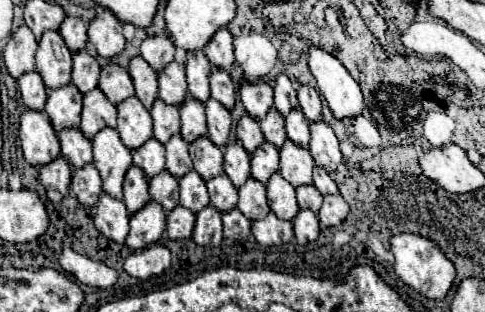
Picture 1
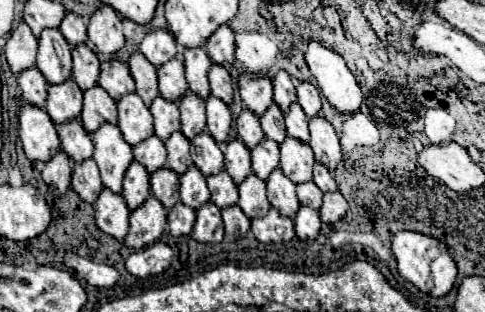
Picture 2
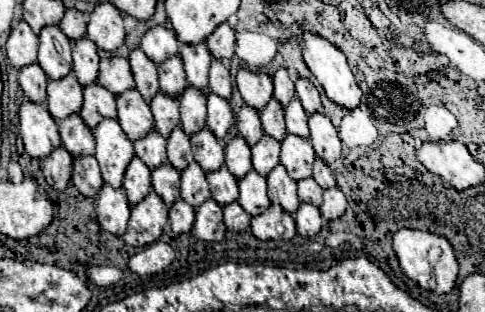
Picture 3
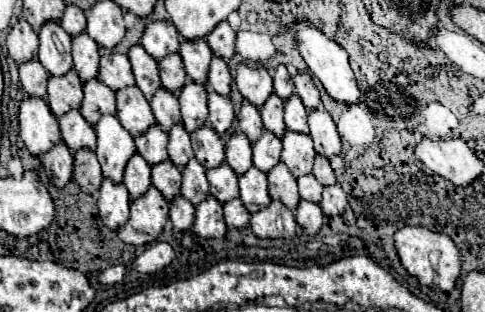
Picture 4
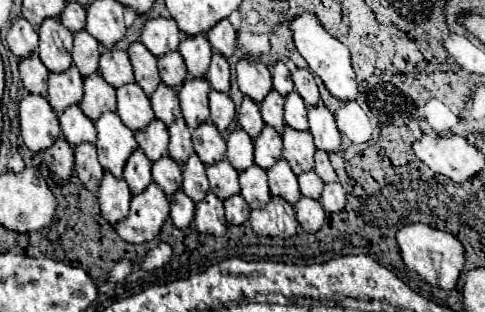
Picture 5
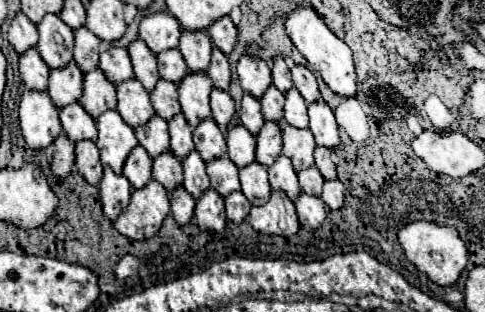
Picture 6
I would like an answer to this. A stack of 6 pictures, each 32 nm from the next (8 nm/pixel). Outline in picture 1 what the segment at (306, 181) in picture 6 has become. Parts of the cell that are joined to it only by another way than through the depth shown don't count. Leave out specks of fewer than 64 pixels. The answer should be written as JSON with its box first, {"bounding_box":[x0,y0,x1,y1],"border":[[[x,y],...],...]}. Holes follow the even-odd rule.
{"bounding_box":[296,186,322,212],"border":[[[300,186],[300,188],[296,188],[296,198],[298,198],[298,208],[300,210],[304,210],[304,208],[308,208],[312,212],[320,210],[322,194],[314,186]]]}

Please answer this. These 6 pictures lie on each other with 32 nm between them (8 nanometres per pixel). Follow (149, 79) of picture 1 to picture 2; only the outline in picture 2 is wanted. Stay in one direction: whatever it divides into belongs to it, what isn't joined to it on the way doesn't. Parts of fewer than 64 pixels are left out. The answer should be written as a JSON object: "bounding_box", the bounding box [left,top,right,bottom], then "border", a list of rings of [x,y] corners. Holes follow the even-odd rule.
{"bounding_box":[130,54,158,106],"border":[[[132,54],[130,62],[130,74],[136,82],[136,94],[144,100],[146,106],[152,104],[152,100],[158,96],[158,76],[156,76],[156,68],[140,54]]]}

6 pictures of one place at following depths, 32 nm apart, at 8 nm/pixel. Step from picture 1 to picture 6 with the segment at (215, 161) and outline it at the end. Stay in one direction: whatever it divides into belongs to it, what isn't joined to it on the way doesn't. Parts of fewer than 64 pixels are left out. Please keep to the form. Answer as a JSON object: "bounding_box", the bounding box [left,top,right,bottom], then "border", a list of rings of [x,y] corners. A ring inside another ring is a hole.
{"bounding_box":[192,118,226,162],"border":[[[212,118],[202,120],[202,122],[194,128],[192,138],[194,138],[196,152],[200,154],[200,158],[202,158],[204,162],[216,160],[216,156],[224,156],[224,154],[226,154],[224,134],[222,134],[222,130],[216,126],[216,122],[214,122]]]}

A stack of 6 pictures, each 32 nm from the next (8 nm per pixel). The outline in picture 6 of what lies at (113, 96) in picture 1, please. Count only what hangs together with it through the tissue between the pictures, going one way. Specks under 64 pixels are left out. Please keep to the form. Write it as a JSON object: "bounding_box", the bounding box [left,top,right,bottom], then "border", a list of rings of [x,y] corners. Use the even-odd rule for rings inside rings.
{"bounding_box":[100,46,134,86],"border":[[[110,46],[104,54],[100,54],[100,70],[114,86],[122,84],[124,80],[134,78],[134,70],[132,70],[128,52],[124,48],[116,48],[116,46]]]}

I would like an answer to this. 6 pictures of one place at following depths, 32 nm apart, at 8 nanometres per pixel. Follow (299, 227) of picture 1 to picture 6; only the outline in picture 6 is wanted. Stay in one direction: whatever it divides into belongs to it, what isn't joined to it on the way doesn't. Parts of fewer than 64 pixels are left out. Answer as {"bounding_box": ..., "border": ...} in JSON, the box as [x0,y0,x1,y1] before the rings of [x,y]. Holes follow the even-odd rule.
{"bounding_box":[296,194,326,228],"border":[[[300,194],[296,204],[296,212],[298,212],[298,220],[304,228],[320,228],[320,224],[326,218],[326,206],[320,198],[316,196],[308,196],[308,194]]]}

